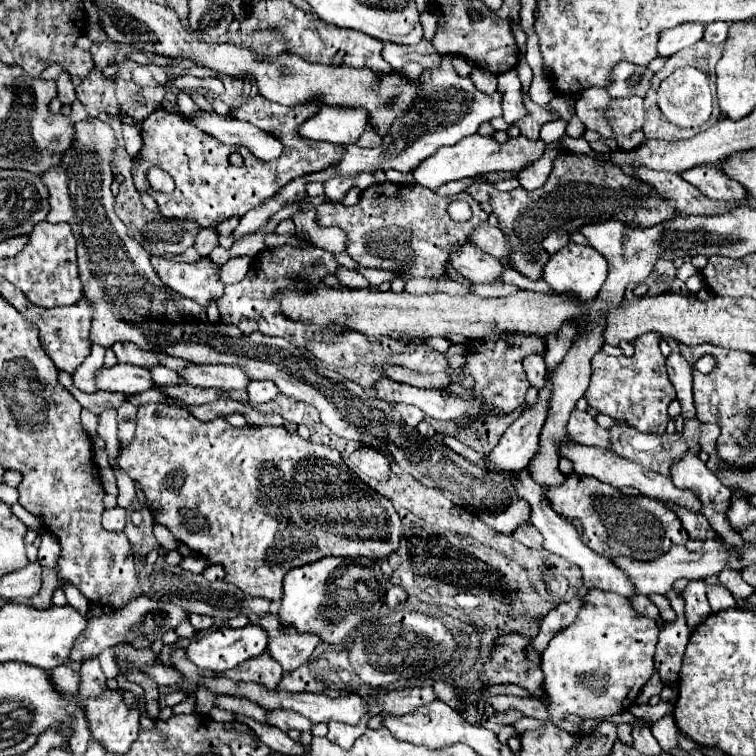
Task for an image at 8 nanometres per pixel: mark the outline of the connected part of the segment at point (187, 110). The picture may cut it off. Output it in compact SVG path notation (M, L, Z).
M180 92L177 94L177 104L179 106L179 111L187 116L193 116L200 108L194 103L190 95L185 92Z

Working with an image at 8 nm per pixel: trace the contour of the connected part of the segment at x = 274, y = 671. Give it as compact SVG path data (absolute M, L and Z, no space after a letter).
M265 651L263 655L259 655L257 659L249 659L233 669L229 669L227 673L221 673L225 677L231 679L241 679L241 681L257 681L263 683L265 687L277 687L283 675L283 667Z

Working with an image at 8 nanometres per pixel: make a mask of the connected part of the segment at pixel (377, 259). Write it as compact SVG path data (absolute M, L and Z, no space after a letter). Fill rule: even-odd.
M383 183L383 185L373 185L361 193L361 199L353 207L345 207L339 203L323 203L317 207L317 223L321 227L341 227L347 233L347 253L353 257L357 263L365 267L377 267L377 269L389 269L397 271L407 277L441 277L443 271L447 269L447 257L449 249L453 249L459 243L469 241L469 235L473 227L479 221L485 221L489 215L481 211L479 203L469 197L467 193L459 193L455 197L441 197L435 191L415 185L415 187L405 187L397 183ZM465 199L471 205L471 219L465 223L457 223L449 217L447 207L451 201Z

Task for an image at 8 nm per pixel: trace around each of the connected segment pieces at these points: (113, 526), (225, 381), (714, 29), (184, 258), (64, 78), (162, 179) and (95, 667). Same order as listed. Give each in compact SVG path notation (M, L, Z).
M121 507L105 509L105 513L103 513L103 527L109 529L109 531L123 531L125 517L127 517L127 513Z
M205 365L205 367L185 367L177 371L177 375L193 385L193 387L213 387L213 389L245 389L249 383L249 377L241 371L241 367L229 367L229 365Z
M709 23L709 25L705 27L705 37L703 37L703 41L717 45L717 43L725 41L725 35L727 35L727 23Z
M193 246L191 249L187 249L183 255L163 254L163 257L185 263L197 263L197 261L200 259L200 256L198 255L197 251L193 249Z
M63 71L57 79L55 79L55 83L57 83L57 97L59 97L59 101L63 103L63 105L71 105L73 101L75 101L75 87L73 87L73 83L71 83L71 75L67 73L67 71Z
M159 167L149 169L147 179L149 179L151 187L153 187L153 189L157 189L157 191L163 191L163 193L173 193L173 189L175 189L173 179L171 179L171 177L169 177L165 171L161 171Z
M87 659L81 663L79 669L81 685L79 685L79 695L83 697L97 697L103 695L107 689L107 679L99 667L99 659Z

